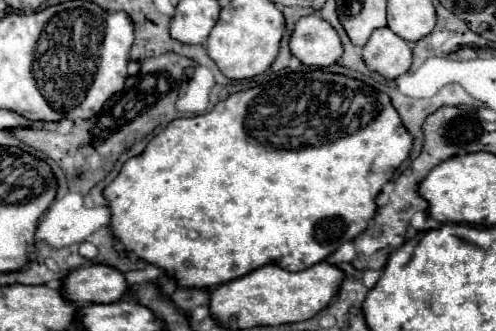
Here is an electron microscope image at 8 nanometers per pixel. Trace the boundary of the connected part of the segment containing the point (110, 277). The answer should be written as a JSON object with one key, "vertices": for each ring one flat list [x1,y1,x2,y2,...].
{"vertices":[[93,264,89,268,77,268,65,278,63,294,67,300,85,306,89,304,111,304,125,298,129,284,125,274,117,268]]}

